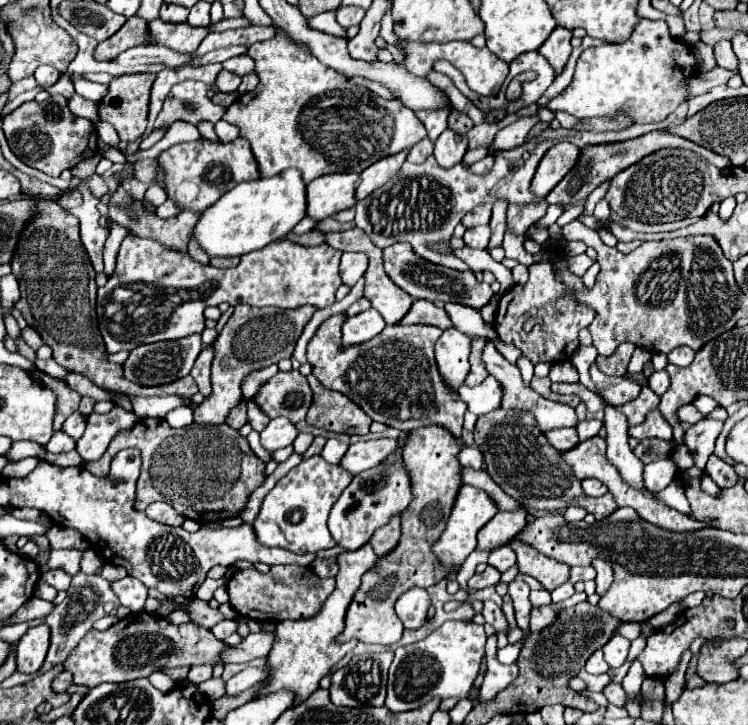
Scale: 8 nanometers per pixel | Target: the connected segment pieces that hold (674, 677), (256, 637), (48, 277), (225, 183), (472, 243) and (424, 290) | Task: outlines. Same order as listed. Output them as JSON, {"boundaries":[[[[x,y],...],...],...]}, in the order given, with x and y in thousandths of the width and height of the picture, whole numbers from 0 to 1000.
{"boundaries":[[[[918,897],[913,901],[909,917],[906,923],[898,931],[890,935],[888,939],[889,946],[889,968],[890,971],[898,971],[912,957],[916,950],[916,928],[924,910],[925,901],[922,897]]],[[[356,870],[334,873],[324,887],[302,895],[297,901],[297,909],[302,914],[332,914],[345,906],[358,906],[358,901],[366,890],[366,881],[369,881],[366,873],[356,873]]],[[[72,277],[53,280],[53,294],[45,305],[32,316],[21,352],[16,357],[16,377],[27,388],[29,410],[21,418],[24,429],[35,440],[35,446],[53,459],[56,470],[70,479],[70,492],[78,503],[83,503],[94,514],[112,517],[123,528],[136,537],[160,539],[179,548],[201,548],[201,545],[243,545],[254,548],[265,542],[265,534],[254,517],[217,531],[217,534],[190,534],[174,528],[166,520],[160,503],[150,503],[144,498],[142,476],[136,473],[136,462],[131,457],[128,443],[128,374],[107,335],[104,324],[104,302],[99,297],[88,297],[83,286]]],[[[275,189],[257,197],[238,197],[217,208],[211,214],[211,225],[219,236],[219,263],[241,291],[273,291],[318,252],[345,247],[345,228],[334,208],[334,197],[324,189],[307,197],[281,194]]],[[[650,310],[623,316],[623,321],[620,321],[620,335],[631,343],[650,343],[652,330],[655,330],[655,313],[650,313]]],[[[527,335],[527,338],[513,343],[513,371],[516,371],[519,382],[553,412],[594,415],[594,418],[604,415],[604,418],[618,418],[618,421],[642,426],[660,407],[652,390],[647,390],[647,388],[639,390],[636,388],[631,374],[615,377],[615,374],[607,374],[607,371],[599,371],[599,368],[586,368],[586,366],[559,354],[545,335]]]]}

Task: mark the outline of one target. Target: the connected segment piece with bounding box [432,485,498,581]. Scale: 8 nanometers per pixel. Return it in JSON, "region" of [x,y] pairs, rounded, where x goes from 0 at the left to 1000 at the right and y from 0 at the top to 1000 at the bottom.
{"region":[[[618,669],[618,672],[615,672],[612,688],[607,691],[607,699],[604,699],[599,716],[596,716],[596,730],[591,732],[588,743],[578,752],[580,766],[586,768],[586,774],[591,777],[591,782],[596,782],[596,788],[599,788],[599,793],[596,793],[599,801],[610,801],[612,785],[618,782],[620,771],[623,771],[623,768],[634,760],[634,754],[636,754],[636,735],[639,735],[642,727],[650,724],[663,708],[666,708],[666,699],[658,694],[658,688],[655,688],[647,677],[642,677],[642,674],[631,672],[631,669]]]}

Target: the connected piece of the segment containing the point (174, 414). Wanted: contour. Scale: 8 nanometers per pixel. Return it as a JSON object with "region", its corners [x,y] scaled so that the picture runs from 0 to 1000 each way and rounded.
{"region":[[[246,559],[246,561],[238,561],[238,564],[233,564],[233,567],[227,567],[219,578],[230,586],[230,589],[246,589],[246,586],[254,586],[259,578],[259,567],[257,567],[257,561],[251,561],[251,559]]]}

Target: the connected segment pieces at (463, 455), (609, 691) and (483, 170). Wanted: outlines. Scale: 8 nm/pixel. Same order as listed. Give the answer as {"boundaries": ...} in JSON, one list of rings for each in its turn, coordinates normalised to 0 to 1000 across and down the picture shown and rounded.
{"boundaries":[[[[620,617],[615,625],[612,625],[612,636],[618,644],[631,644],[631,647],[642,647],[644,639],[647,639],[647,630],[642,625],[639,617]]],[[[813,942],[810,948],[807,948],[807,961],[818,970],[818,972],[826,972],[826,975],[832,975],[834,972],[834,967],[837,967],[837,956],[834,956],[834,950],[832,950],[832,945],[826,945],[826,942]]],[[[652,214],[652,217],[647,217],[644,222],[639,222],[639,225],[628,228],[626,233],[628,233],[628,236],[634,236],[636,241],[650,241],[650,239],[655,239],[658,228],[660,228],[660,217],[658,217],[658,214]]]]}

